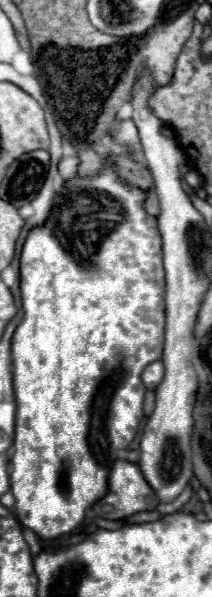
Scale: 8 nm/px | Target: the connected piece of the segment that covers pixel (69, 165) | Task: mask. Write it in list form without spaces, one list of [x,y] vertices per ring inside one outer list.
[[[62,157],[62,161],[58,163],[58,169],[64,179],[70,179],[76,175],[76,165],[78,165],[76,157]]]

